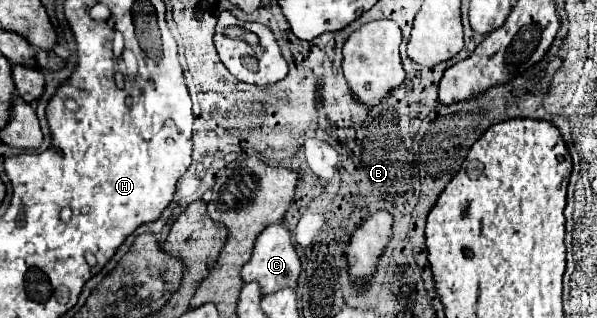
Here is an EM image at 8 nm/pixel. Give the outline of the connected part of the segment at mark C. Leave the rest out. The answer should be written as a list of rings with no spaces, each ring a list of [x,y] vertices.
[[[275,223],[275,225],[267,227],[257,237],[255,247],[253,247],[253,255],[245,263],[245,267],[241,269],[241,279],[243,279],[243,283],[257,281],[261,293],[269,295],[269,293],[275,293],[275,291],[279,291],[283,287],[295,287],[299,271],[301,271],[301,261],[297,257],[295,247],[291,245],[291,235],[289,235],[289,231],[287,231],[287,227],[283,223]]]

